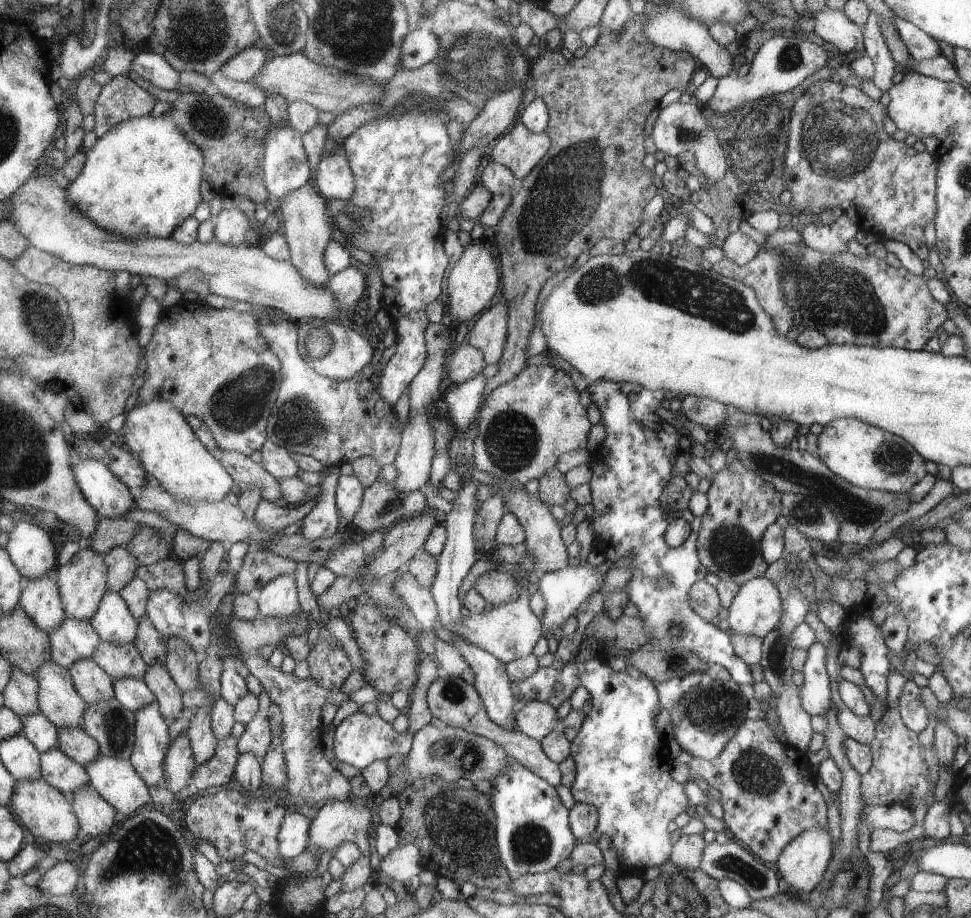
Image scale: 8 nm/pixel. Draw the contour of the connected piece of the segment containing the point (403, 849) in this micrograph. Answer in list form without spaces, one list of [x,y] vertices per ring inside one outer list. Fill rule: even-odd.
[[[414,844],[399,845],[396,850],[392,850],[388,856],[382,858],[377,871],[384,872],[393,880],[402,882],[414,876],[418,877],[425,868],[422,862],[420,849],[416,848]]]

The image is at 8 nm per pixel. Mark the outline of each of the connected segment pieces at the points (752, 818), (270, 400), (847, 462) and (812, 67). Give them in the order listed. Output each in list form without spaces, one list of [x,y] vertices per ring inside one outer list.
[[[755,714],[748,720],[744,720],[734,738],[715,759],[693,757],[686,764],[692,781],[702,778],[708,782],[710,788],[720,793],[720,804],[723,806],[722,820],[726,824],[729,835],[738,838],[749,853],[769,866],[777,863],[784,848],[790,846],[802,832],[808,832],[810,828],[818,828],[818,826],[828,830],[826,802],[822,792],[816,788],[814,774],[808,764],[806,753],[793,749],[788,744],[782,744],[774,735],[768,722],[756,718]]]
[[[196,300],[162,308],[160,322],[144,350],[144,360],[145,380],[136,406],[146,406],[154,401],[170,402],[185,417],[196,416],[207,424],[221,450],[250,453],[267,442],[267,420],[280,390],[282,361],[272,352],[257,320],[248,311],[214,308]]]
[[[835,419],[818,435],[818,454],[828,468],[854,486],[890,493],[910,492],[926,476],[926,462],[916,449],[900,436],[854,420]]]
[[[791,34],[772,37],[755,50],[754,58],[750,62],[749,73],[746,76],[718,79],[716,90],[706,104],[710,110],[718,114],[726,114],[732,110],[738,110],[754,100],[772,98],[772,96],[787,93],[798,87],[814,72],[827,67],[828,60],[831,58],[831,48],[831,45],[820,46],[814,42],[795,38]]]

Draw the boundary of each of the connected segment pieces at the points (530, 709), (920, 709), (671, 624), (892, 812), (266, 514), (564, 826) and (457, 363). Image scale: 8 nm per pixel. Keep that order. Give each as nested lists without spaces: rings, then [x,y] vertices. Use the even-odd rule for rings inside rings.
[[[534,701],[524,704],[516,714],[516,725],[526,736],[541,741],[550,732],[555,731],[559,722],[557,711],[548,702]]]
[[[913,679],[906,680],[904,686],[898,710],[906,726],[916,734],[920,734],[928,726],[928,712],[920,697],[920,688]]]
[[[616,381],[589,382],[586,391],[590,394],[592,403],[598,406],[601,413],[600,424],[606,428],[606,438],[600,444],[600,448],[589,456],[588,468],[592,471],[592,478],[588,482],[590,494],[594,507],[593,515],[588,518],[595,535],[594,549],[606,558],[606,562],[612,564],[626,559],[631,566],[632,576],[628,581],[628,596],[630,602],[637,608],[636,618],[644,622],[642,628],[646,628],[647,645],[654,650],[668,652],[671,650],[686,650],[692,652],[698,660],[704,660],[706,665],[718,665],[730,672],[733,681],[748,689],[755,683],[750,672],[747,661],[740,660],[732,648],[730,632],[725,628],[718,628],[713,623],[704,620],[703,617],[691,606],[691,588],[699,580],[704,579],[706,568],[699,556],[698,536],[700,532],[700,519],[692,515],[689,509],[668,512],[660,506],[660,496],[666,488],[666,480],[672,478],[670,470],[672,464],[680,452],[678,448],[678,432],[669,422],[664,422],[658,416],[658,408],[662,400],[669,396],[666,390],[648,390],[643,386],[632,383],[621,383]],[[676,518],[684,518],[690,524],[691,532],[686,541],[676,547],[670,548],[664,540],[666,528]],[[670,576],[670,586],[656,588],[662,584],[662,578]]]
[[[898,804],[868,805],[862,812],[862,824],[872,828],[896,830],[906,832],[916,824],[914,811]]]
[[[263,498],[256,509],[254,520],[258,524],[258,528],[283,531],[289,524],[302,520],[316,503],[316,499],[313,498],[307,503],[294,508],[267,501]]]
[[[512,758],[509,768],[506,768],[498,778],[492,780],[492,798],[494,802],[494,816],[496,816],[496,842],[504,868],[511,880],[526,874],[542,874],[554,869],[562,861],[571,856],[576,845],[575,833],[572,832],[568,820],[568,808],[562,804],[556,787],[552,788],[543,777],[536,776],[531,770],[524,768],[518,760]]]
[[[468,344],[454,347],[447,360],[448,366],[445,369],[445,376],[448,376],[451,382],[456,385],[472,380],[474,376],[482,373],[487,365],[482,352]]]

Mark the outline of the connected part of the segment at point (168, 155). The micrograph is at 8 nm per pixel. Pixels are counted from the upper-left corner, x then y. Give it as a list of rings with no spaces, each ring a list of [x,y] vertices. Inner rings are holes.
[[[148,113],[140,118],[130,118],[111,128],[85,153],[86,162],[76,179],[66,187],[68,202],[98,228],[120,234],[124,238],[170,238],[185,220],[196,216],[196,208],[204,204],[204,155],[180,130],[179,124],[166,116]]]

